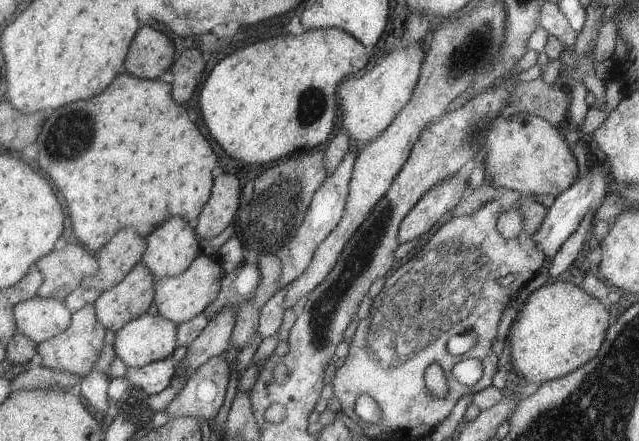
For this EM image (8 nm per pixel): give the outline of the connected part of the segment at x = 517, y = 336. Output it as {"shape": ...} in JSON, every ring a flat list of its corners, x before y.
{"shape":[[545,283,532,291,507,330,510,369,524,378,528,387,575,371,600,348,608,326,607,303,587,295,574,283]]}

